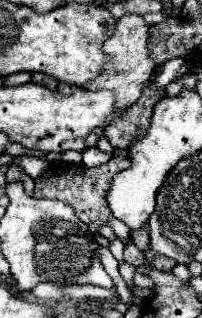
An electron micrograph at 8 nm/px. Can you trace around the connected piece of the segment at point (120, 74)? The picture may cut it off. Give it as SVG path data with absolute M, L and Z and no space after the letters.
M124 16L116 24L116 32L104 42L102 50L108 56L108 62L104 64L104 70L100 76L84 84L82 88L86 90L110 90L116 96L114 110L126 110L130 108L138 96L142 94L142 88L146 86L148 78L154 74L154 60L150 60L150 50L148 50L148 24L142 20L142 16Z

